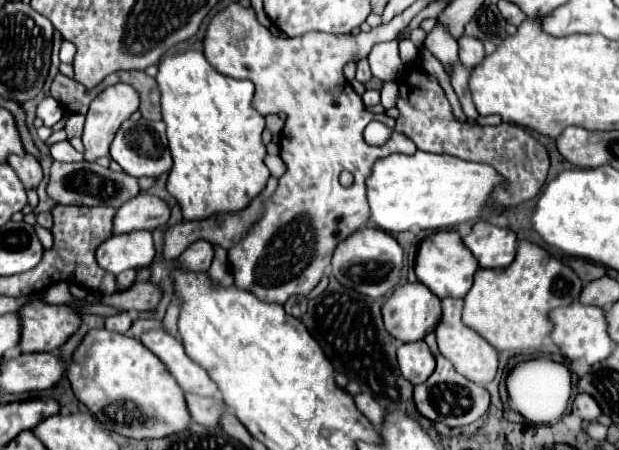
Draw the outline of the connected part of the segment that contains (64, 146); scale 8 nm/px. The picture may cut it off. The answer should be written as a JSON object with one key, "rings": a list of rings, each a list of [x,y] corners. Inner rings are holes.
{"rings":[[[68,140],[53,143],[51,145],[51,155],[53,155],[55,161],[63,161],[63,163],[83,161],[83,153],[77,153]]]}

